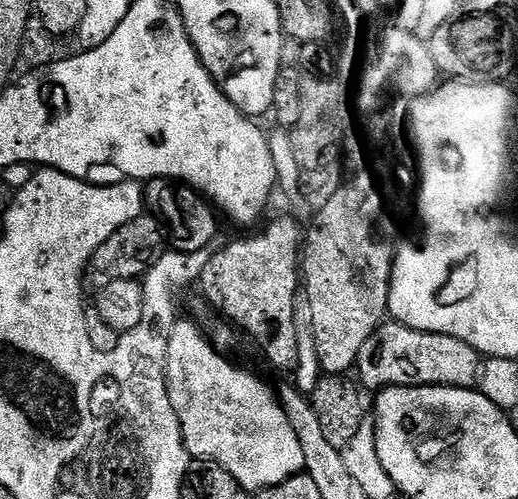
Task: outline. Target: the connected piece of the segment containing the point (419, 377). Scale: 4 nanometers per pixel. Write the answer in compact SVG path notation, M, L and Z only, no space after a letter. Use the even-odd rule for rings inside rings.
M383 322L378 330L364 341L364 349L360 349L356 364L356 378L367 389L384 387L468 387L473 388L480 377L482 359L477 351L459 338L446 334L432 334L405 327L402 323Z

